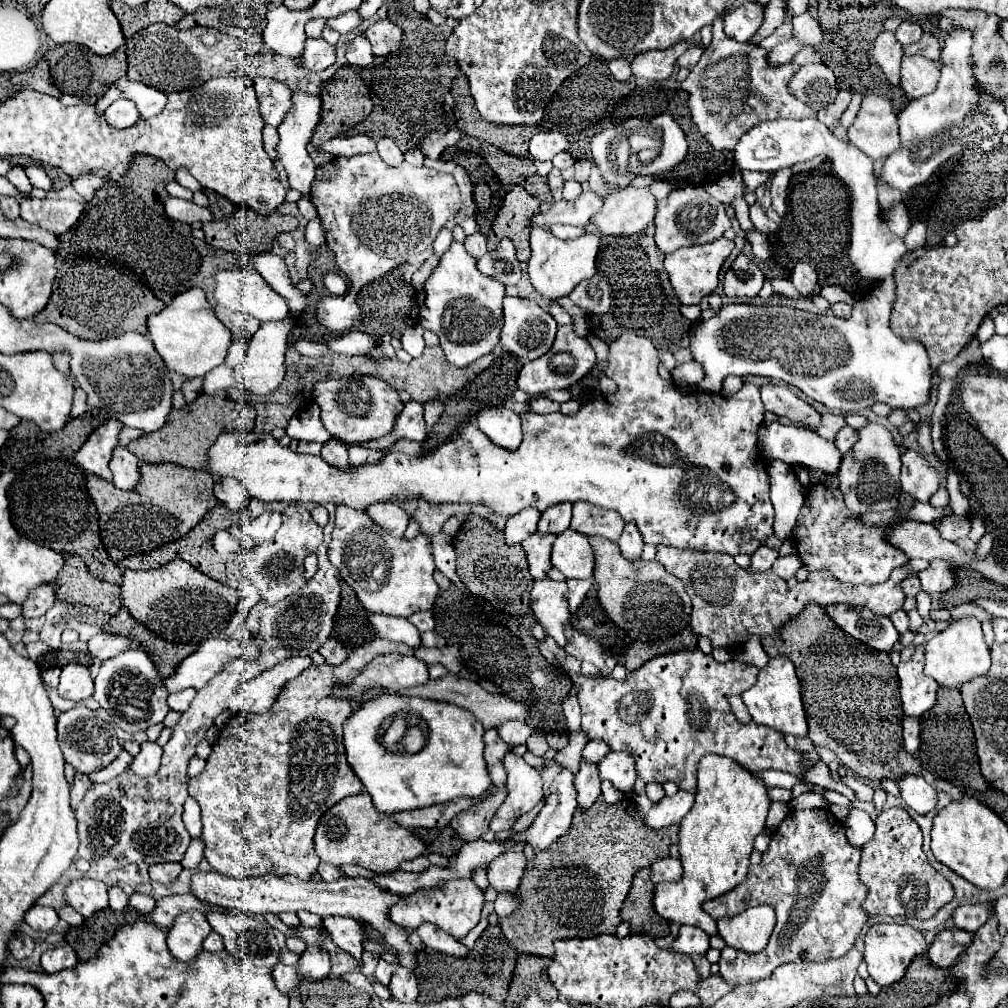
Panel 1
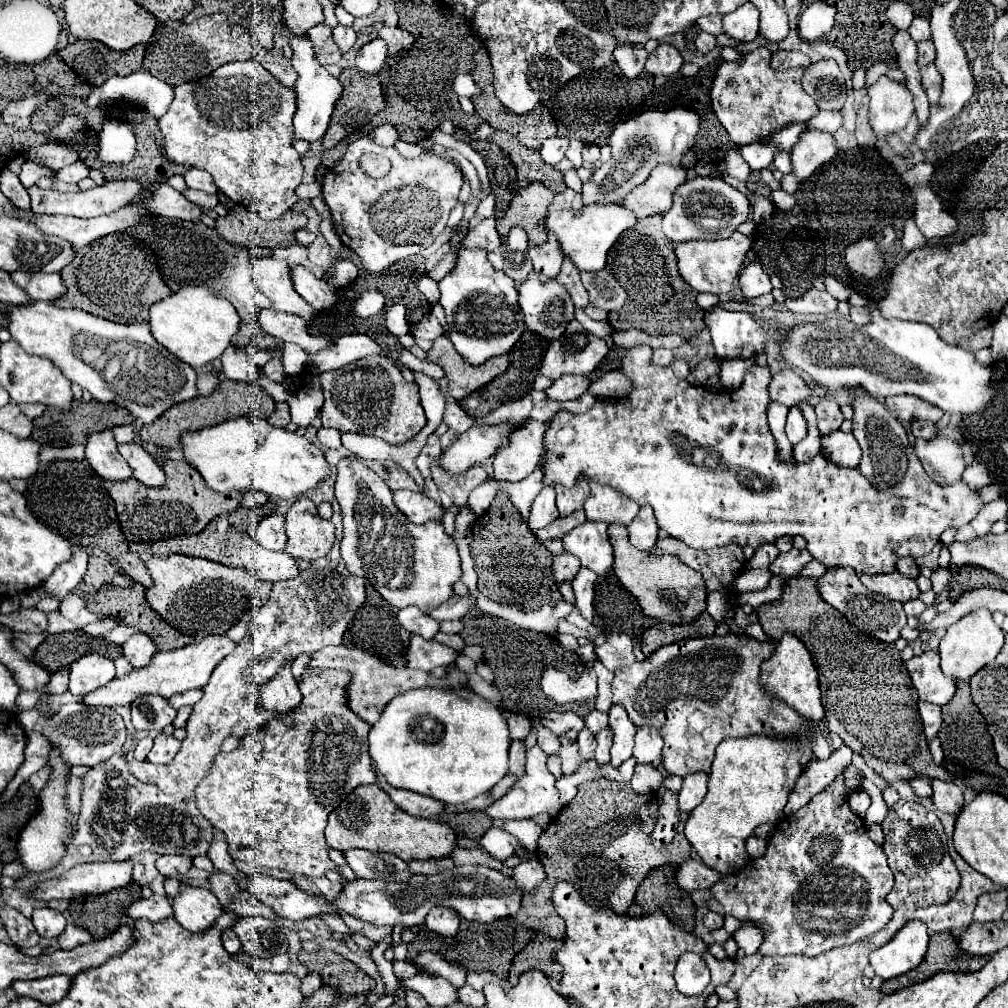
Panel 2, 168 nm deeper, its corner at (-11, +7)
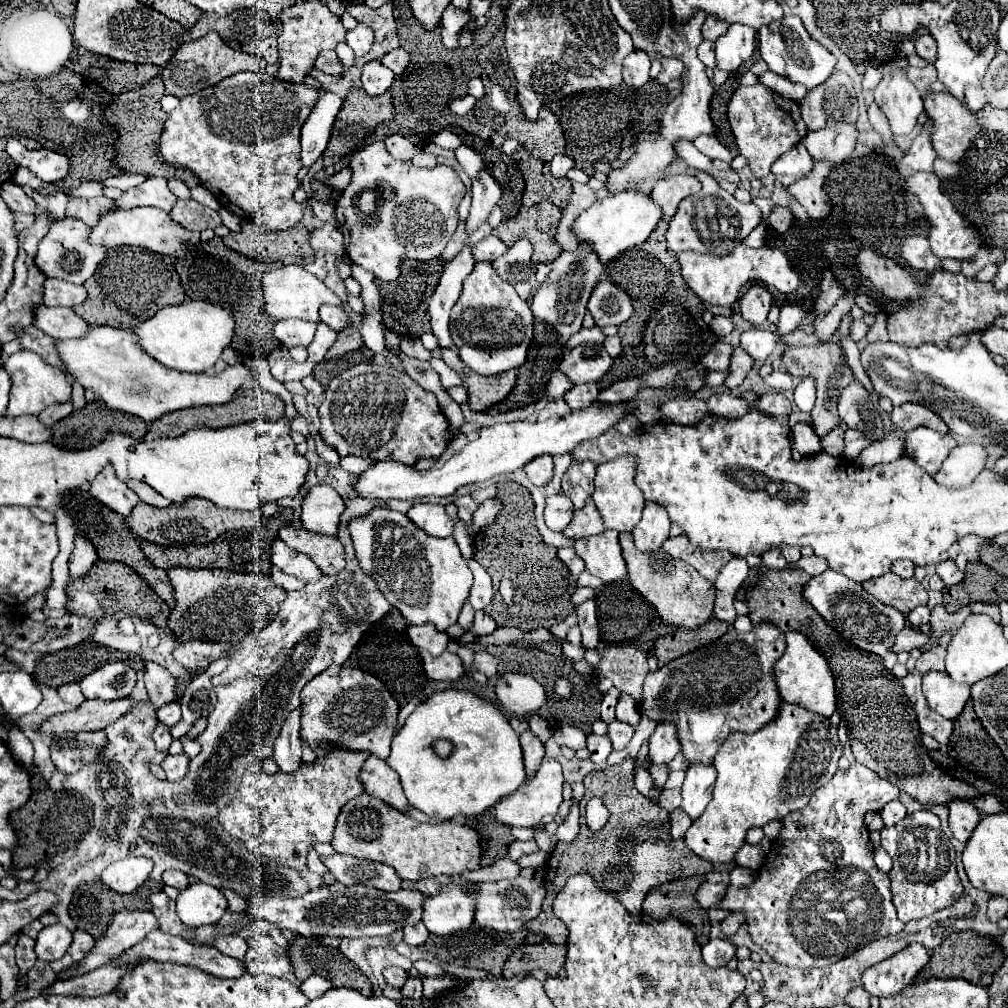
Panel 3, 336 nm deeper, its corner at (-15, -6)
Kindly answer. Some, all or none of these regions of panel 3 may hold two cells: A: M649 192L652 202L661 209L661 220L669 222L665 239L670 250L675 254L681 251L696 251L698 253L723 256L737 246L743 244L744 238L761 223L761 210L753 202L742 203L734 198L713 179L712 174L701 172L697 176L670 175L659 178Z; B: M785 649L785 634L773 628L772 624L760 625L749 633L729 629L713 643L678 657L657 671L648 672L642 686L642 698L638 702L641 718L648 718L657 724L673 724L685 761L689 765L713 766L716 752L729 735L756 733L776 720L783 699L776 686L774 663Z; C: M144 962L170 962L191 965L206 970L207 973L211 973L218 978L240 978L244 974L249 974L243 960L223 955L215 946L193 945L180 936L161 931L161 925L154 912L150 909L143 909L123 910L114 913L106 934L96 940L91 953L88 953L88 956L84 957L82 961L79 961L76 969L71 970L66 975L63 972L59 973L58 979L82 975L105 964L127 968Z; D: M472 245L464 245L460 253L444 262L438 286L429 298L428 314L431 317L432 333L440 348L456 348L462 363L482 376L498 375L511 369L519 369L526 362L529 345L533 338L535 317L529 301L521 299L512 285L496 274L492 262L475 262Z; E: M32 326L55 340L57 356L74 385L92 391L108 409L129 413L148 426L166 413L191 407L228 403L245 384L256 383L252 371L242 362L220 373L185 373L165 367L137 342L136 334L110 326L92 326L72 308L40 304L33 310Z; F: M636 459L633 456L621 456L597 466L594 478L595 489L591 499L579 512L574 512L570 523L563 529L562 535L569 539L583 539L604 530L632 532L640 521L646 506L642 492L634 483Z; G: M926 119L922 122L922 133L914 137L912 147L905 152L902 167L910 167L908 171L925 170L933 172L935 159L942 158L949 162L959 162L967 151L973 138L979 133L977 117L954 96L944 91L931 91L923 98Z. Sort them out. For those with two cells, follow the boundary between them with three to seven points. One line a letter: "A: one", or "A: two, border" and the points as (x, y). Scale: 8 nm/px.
A: two, border (697, 176), (701, 187), (696, 193), (686, 196), (677, 205), (677, 209), (669, 221)
B: one
C: two, border (160, 930), (150, 932), (130, 948), (113, 957), (109, 963)
D: two, border (475, 262), (463, 281), (461, 291), (448, 315), (448, 332), (454, 346)
E: two, border (89, 324), (86, 332), (81, 336), (58, 338), (55, 340)
F: two, border (591, 497), (598, 513), (605, 529)
G: two, border (926, 116), (928, 115), (932, 122), (931, 144), (937, 157)

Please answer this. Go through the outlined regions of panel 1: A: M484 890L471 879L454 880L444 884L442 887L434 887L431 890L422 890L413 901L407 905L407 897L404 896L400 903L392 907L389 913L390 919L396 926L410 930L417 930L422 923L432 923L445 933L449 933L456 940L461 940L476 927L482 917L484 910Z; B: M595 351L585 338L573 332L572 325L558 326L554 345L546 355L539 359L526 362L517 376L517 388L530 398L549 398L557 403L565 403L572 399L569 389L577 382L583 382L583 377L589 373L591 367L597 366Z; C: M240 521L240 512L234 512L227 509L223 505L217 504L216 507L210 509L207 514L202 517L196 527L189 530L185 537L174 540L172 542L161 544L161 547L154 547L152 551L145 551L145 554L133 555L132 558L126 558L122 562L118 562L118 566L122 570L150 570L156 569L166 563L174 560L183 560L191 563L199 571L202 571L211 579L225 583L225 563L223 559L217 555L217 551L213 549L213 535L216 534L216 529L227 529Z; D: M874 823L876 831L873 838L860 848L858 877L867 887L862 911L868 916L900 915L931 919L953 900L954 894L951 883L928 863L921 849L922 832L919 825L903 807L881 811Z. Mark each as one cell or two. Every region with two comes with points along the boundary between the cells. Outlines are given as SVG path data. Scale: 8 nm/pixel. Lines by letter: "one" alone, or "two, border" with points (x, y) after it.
A: one
B: two, border (568, 389), (552, 388), (539, 392), (535, 396)
C: one
D: one

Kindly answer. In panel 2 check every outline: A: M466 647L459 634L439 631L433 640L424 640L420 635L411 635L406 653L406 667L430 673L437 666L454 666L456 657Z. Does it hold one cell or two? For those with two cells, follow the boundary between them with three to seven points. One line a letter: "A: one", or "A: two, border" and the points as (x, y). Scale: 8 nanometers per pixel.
A: two, border (433, 639), (449, 645), (459, 652)

